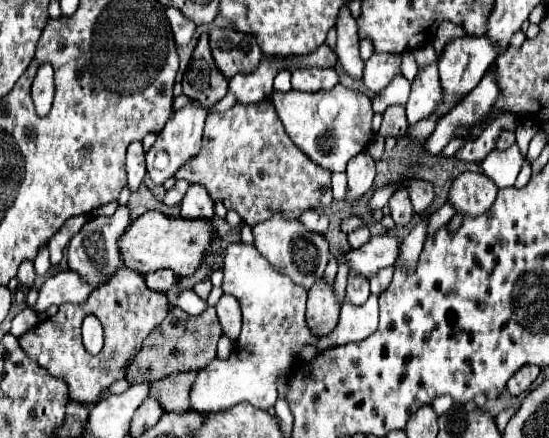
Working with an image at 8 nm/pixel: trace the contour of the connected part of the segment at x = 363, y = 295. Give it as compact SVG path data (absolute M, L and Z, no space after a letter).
M349 277L347 281L347 301L353 305L363 305L369 299L369 281L361 281L361 277Z

